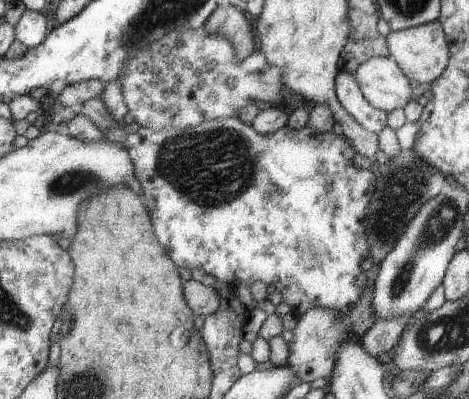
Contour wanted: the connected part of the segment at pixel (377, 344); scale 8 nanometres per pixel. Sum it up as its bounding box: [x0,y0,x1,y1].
[359,314,410,358]

